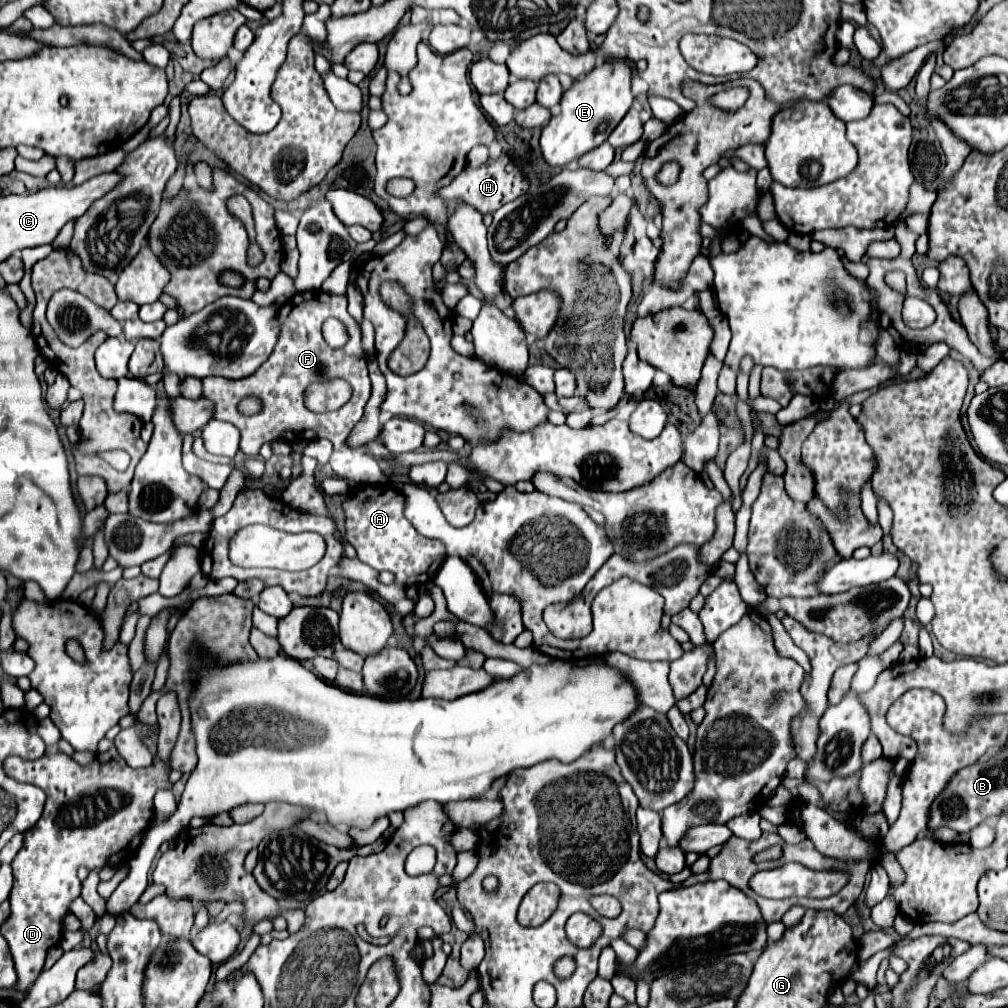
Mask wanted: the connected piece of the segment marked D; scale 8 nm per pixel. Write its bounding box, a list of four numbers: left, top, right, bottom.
[1,693,181,991]

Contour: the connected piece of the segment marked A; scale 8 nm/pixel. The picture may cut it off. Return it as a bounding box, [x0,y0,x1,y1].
[343,485,445,587]

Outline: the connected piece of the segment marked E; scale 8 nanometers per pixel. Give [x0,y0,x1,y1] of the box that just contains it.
[541,61,633,167]

